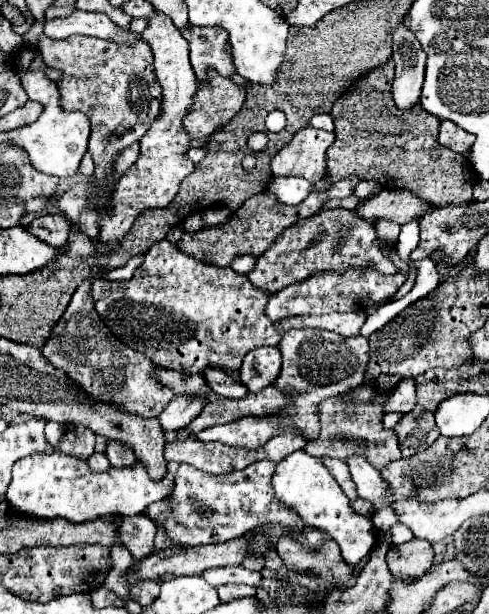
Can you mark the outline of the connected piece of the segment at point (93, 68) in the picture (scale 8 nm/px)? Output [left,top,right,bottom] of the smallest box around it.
[39,35,161,183]

